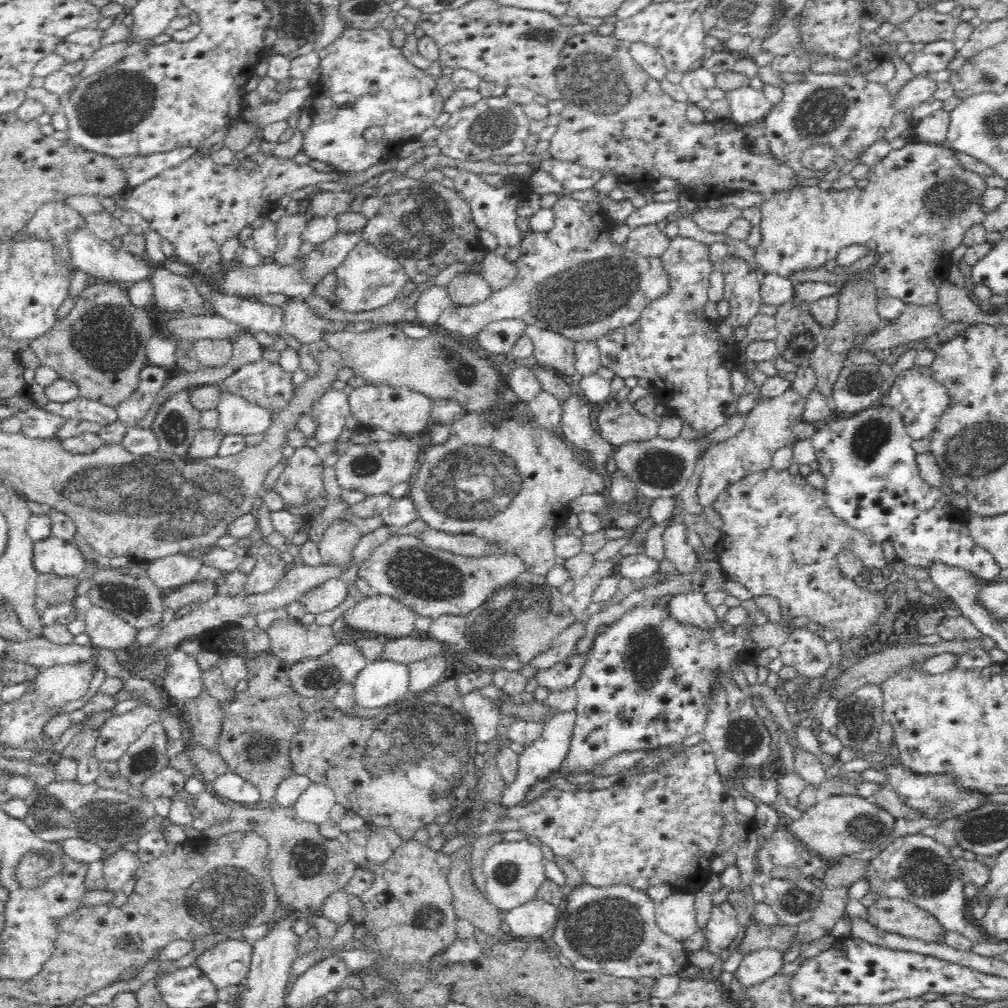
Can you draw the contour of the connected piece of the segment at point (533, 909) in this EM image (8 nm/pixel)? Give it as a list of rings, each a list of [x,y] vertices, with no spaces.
[[[542,899],[525,902],[503,913],[512,938],[538,939],[548,937],[558,922],[558,908]]]

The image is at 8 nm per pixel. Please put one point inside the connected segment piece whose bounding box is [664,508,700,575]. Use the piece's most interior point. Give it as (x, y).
(683, 556)

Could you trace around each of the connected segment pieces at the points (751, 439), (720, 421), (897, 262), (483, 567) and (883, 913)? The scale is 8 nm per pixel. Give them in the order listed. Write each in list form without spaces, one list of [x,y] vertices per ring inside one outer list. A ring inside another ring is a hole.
[[[790,388],[780,397],[765,399],[754,409],[750,409],[744,428],[733,437],[718,441],[707,448],[701,458],[699,486],[697,495],[702,507],[710,507],[716,497],[744,476],[772,467],[773,454],[779,448],[792,445],[797,439],[792,434],[791,426],[803,420],[807,400]]]
[[[678,236],[671,240],[670,247],[659,258],[668,277],[668,290],[649,302],[635,324],[613,331],[597,340],[601,366],[610,368],[615,376],[623,379],[647,378],[651,387],[655,389],[657,402],[665,407],[667,416],[674,414],[680,417],[690,423],[700,437],[708,437],[715,428],[722,426],[737,411],[737,399],[732,393],[730,381],[732,370],[741,364],[742,354],[736,341],[735,329],[746,328],[750,324],[750,318],[759,314],[763,302],[761,284],[757,280],[756,267],[747,263],[736,252],[731,252],[718,267],[724,274],[725,299],[729,302],[731,312],[729,318],[712,321],[704,314],[704,305],[709,300],[709,279],[717,268],[710,259],[709,246],[692,238]]]
[[[908,143],[902,148],[892,149],[882,162],[878,162],[876,166],[871,167],[867,173],[868,184],[860,190],[856,186],[846,190],[825,190],[815,186],[802,186],[802,188],[792,188],[789,191],[778,191],[768,197],[766,202],[760,206],[761,208],[761,232],[762,242],[758,248],[755,248],[755,259],[757,265],[762,267],[766,274],[776,274],[782,277],[788,277],[798,271],[816,270],[824,267],[826,262],[835,261],[838,258],[838,252],[846,246],[854,244],[865,246],[872,255],[879,255],[879,260],[862,274],[850,274],[849,278],[839,285],[844,288],[850,280],[860,280],[864,276],[869,276],[871,282],[877,287],[879,298],[896,298],[906,302],[906,304],[930,304],[930,301],[936,301],[946,280],[949,280],[950,268],[953,266],[952,252],[961,244],[963,244],[965,233],[972,226],[983,224],[984,218],[989,213],[983,207],[983,192],[986,190],[986,180],[980,174],[967,170],[961,163],[960,158],[955,155],[955,151],[951,148],[942,146],[940,143]]]
[[[414,534],[388,538],[358,566],[357,577],[363,578],[374,594],[392,597],[412,609],[417,617],[436,620],[444,614],[468,616],[482,606],[503,584],[527,572],[528,565],[520,556],[491,555],[470,557],[429,546]]]
[[[878,897],[865,919],[877,929],[926,942],[941,942],[944,932],[936,917],[902,897]]]

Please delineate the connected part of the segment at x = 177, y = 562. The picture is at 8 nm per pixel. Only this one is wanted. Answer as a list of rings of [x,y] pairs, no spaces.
[[[172,554],[149,562],[148,576],[163,592],[199,579],[200,568],[204,566],[202,557]]]

